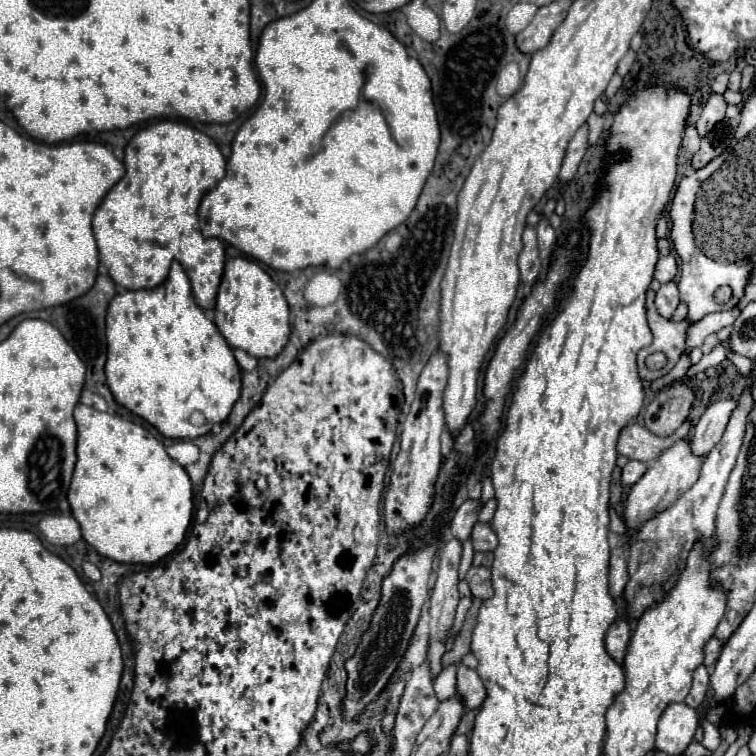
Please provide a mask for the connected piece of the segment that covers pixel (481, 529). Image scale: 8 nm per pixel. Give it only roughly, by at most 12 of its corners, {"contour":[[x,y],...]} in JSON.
{"contour":[[475,523],[471,539],[475,551],[493,551],[497,535],[489,523]]}

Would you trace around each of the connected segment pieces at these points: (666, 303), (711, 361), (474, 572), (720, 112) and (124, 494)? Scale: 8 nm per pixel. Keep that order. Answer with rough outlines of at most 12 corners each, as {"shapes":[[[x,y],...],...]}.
{"shapes":[[[675,281],[663,283],[655,297],[657,311],[669,319],[679,305]],[[717,345],[697,365],[687,377],[693,378],[707,367],[719,367],[725,359],[725,347]],[[471,567],[465,577],[471,595],[493,595],[491,569]],[[711,93],[697,121],[699,135],[707,135],[725,117],[727,101]],[[79,403],[69,505],[123,564],[183,543],[191,479],[145,427]]]}

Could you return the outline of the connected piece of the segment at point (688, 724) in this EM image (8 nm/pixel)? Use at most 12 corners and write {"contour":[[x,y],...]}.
{"contour":[[669,703],[657,725],[655,747],[679,755],[691,743],[699,713]]}

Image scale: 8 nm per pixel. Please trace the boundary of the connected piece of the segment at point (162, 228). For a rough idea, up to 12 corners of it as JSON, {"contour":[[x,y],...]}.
{"contour":[[157,121],[93,215],[99,261],[153,289],[179,261],[213,309],[225,249],[197,209],[227,161]]}

